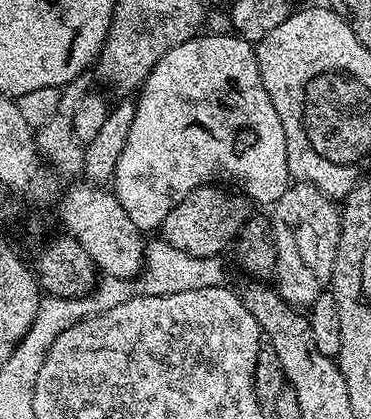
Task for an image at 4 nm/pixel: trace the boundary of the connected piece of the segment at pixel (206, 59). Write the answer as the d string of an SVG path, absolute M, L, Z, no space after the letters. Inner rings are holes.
M210 31L207 37L199 35L172 47L152 67L150 73L146 76L146 80L137 90L135 118L132 121L132 127L128 130L127 142L124 143L119 159L115 163L112 192L120 203L120 207L124 207L124 211L128 211L128 219L132 219L132 223L136 223L139 233L143 235L149 235L153 229L154 232L161 230L164 219L168 219L172 207L176 207L176 203L180 203L182 197L187 197L193 189L198 189L202 185L225 183L227 186L241 191L251 202L257 203L259 201L260 204L270 207L280 199L280 195L284 195L284 191L292 184L292 178L288 171L284 127L280 123L280 115L276 115L276 107L272 107L272 99L268 99L268 91L264 91L255 46L239 35L229 37L230 35L226 31Z

